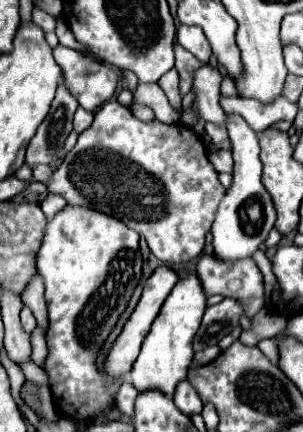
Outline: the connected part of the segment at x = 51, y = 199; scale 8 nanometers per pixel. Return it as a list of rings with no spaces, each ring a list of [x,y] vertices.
[[[48,193],[48,197],[44,201],[40,201],[40,209],[44,211],[44,215],[48,219],[52,219],[64,205],[66,205],[66,199],[60,195],[54,195],[54,193]]]

